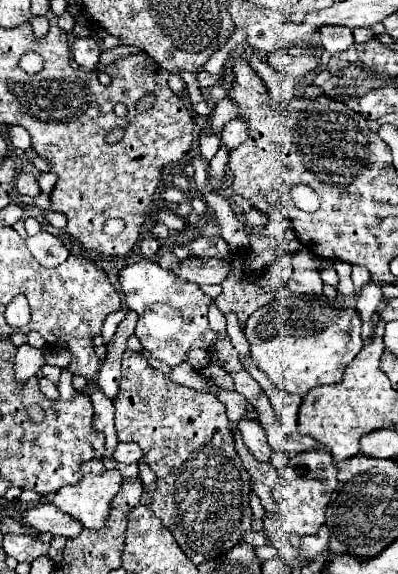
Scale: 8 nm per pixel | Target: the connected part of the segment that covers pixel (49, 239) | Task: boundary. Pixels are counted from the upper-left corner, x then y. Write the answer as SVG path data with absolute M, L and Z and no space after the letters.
M45 230L35 234L35 236L29 236L27 248L33 254L33 258L45 268L59 266L69 256L69 250L63 244L63 240L51 232L45 232Z

